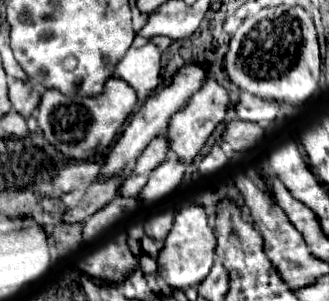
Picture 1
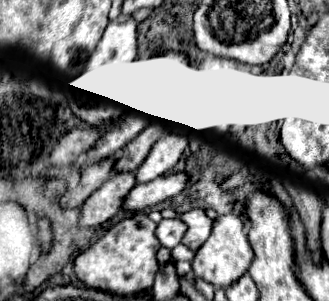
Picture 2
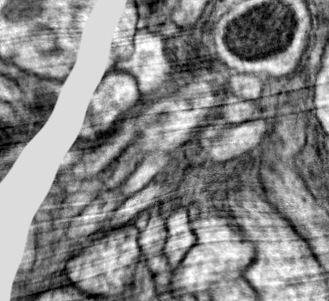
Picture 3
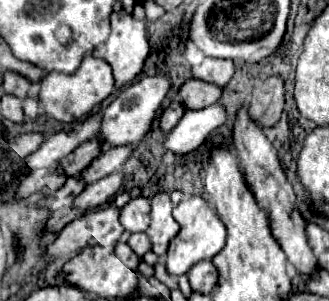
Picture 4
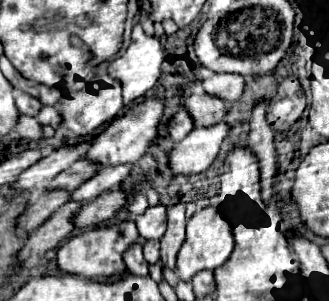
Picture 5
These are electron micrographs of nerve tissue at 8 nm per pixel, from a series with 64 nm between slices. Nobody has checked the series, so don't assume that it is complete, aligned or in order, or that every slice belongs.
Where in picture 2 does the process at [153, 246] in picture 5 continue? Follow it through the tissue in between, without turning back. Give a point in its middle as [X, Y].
[181, 254]

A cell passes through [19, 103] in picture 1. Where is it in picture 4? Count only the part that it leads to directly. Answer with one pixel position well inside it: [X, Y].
[14, 85]

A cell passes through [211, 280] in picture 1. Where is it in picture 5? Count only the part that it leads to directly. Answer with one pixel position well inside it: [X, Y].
[204, 284]

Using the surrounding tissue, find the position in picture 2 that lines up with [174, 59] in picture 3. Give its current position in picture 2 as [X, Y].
[146, 43]

